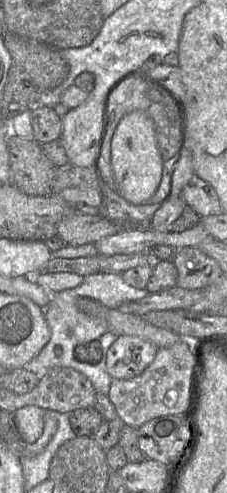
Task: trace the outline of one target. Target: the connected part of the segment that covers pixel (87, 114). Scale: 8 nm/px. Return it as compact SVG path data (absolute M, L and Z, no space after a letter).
M89 93L79 106L62 117L61 138L70 164L95 167L100 154L106 111L103 99Z

